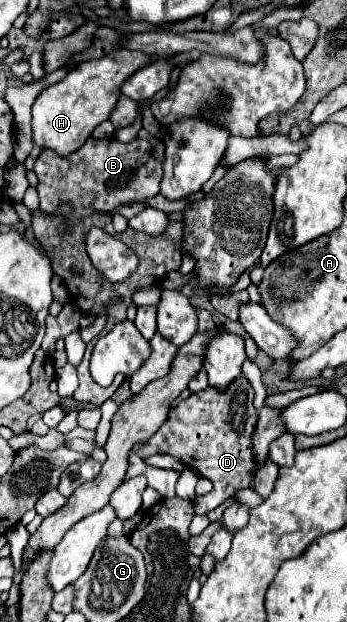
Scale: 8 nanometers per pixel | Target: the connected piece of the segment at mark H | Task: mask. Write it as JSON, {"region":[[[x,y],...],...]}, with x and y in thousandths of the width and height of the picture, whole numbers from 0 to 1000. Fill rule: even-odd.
{"region":[[[334,79],[294,95],[242,98],[196,121],[127,143],[92,172],[92,230],[115,240],[150,240],[161,249],[202,249],[265,217],[265,211],[317,188],[346,150],[346,137],[398,111],[427,105],[427,88],[403,82]]]}

